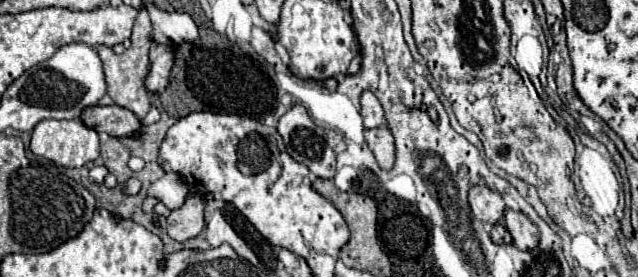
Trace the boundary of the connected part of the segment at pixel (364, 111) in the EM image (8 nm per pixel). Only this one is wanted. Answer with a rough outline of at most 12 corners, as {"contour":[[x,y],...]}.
{"contour":[[370,90],[360,96],[364,128],[386,126],[382,104]]}

